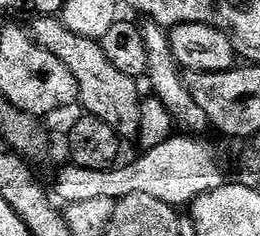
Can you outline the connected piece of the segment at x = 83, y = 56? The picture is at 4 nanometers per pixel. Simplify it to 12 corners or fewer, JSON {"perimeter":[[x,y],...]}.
{"perimeter":[[58,17],[33,20],[32,38],[68,65],[81,110],[133,140],[139,84],[101,42]]}

